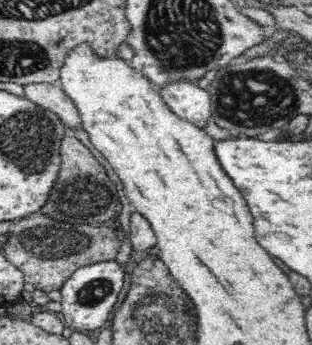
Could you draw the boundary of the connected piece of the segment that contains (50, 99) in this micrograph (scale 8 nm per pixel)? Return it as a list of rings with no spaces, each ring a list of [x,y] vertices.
[[[48,82],[28,83],[23,86],[25,97],[39,107],[55,112],[66,127],[81,127],[78,108],[59,84]]]

